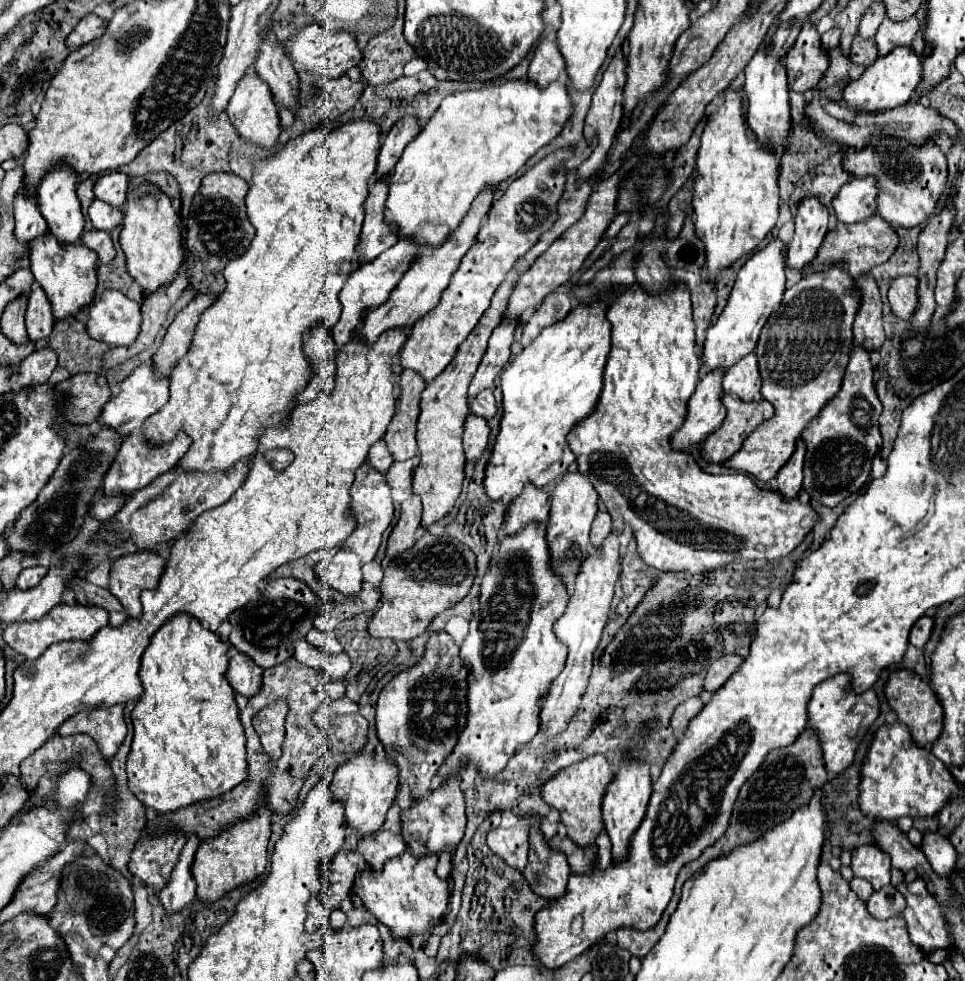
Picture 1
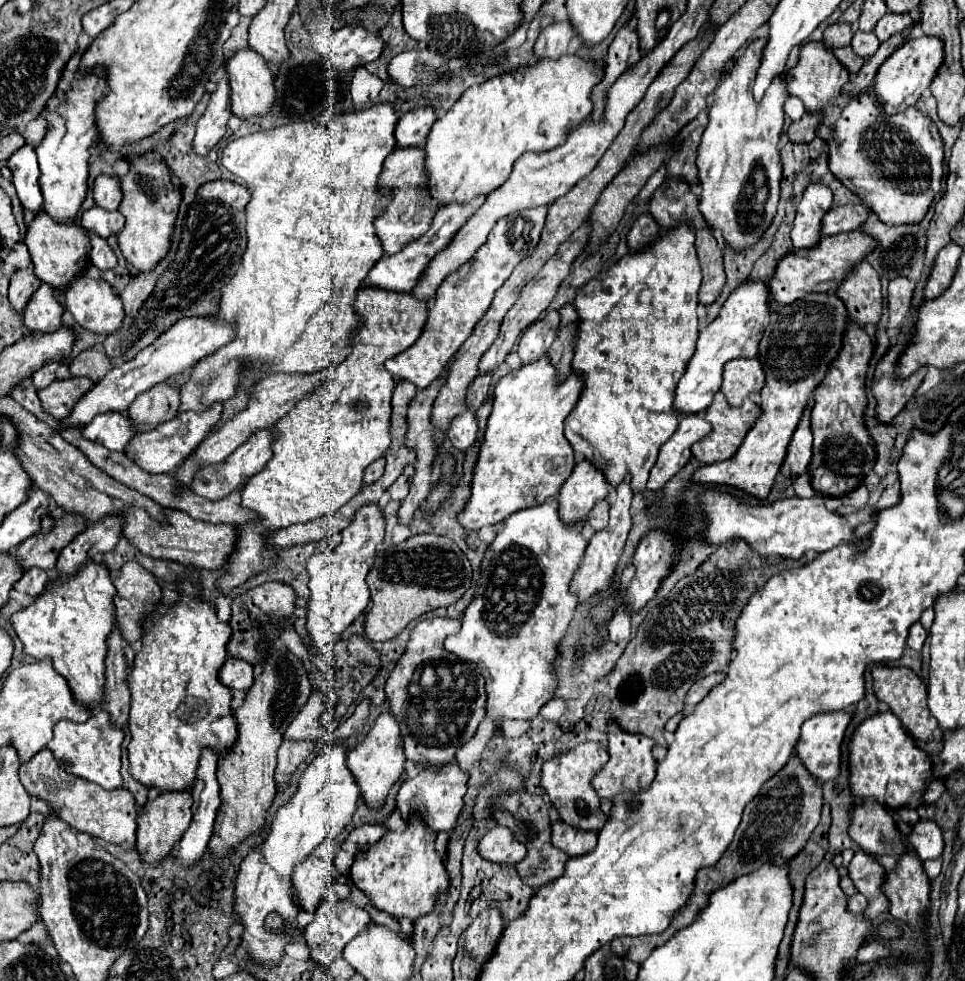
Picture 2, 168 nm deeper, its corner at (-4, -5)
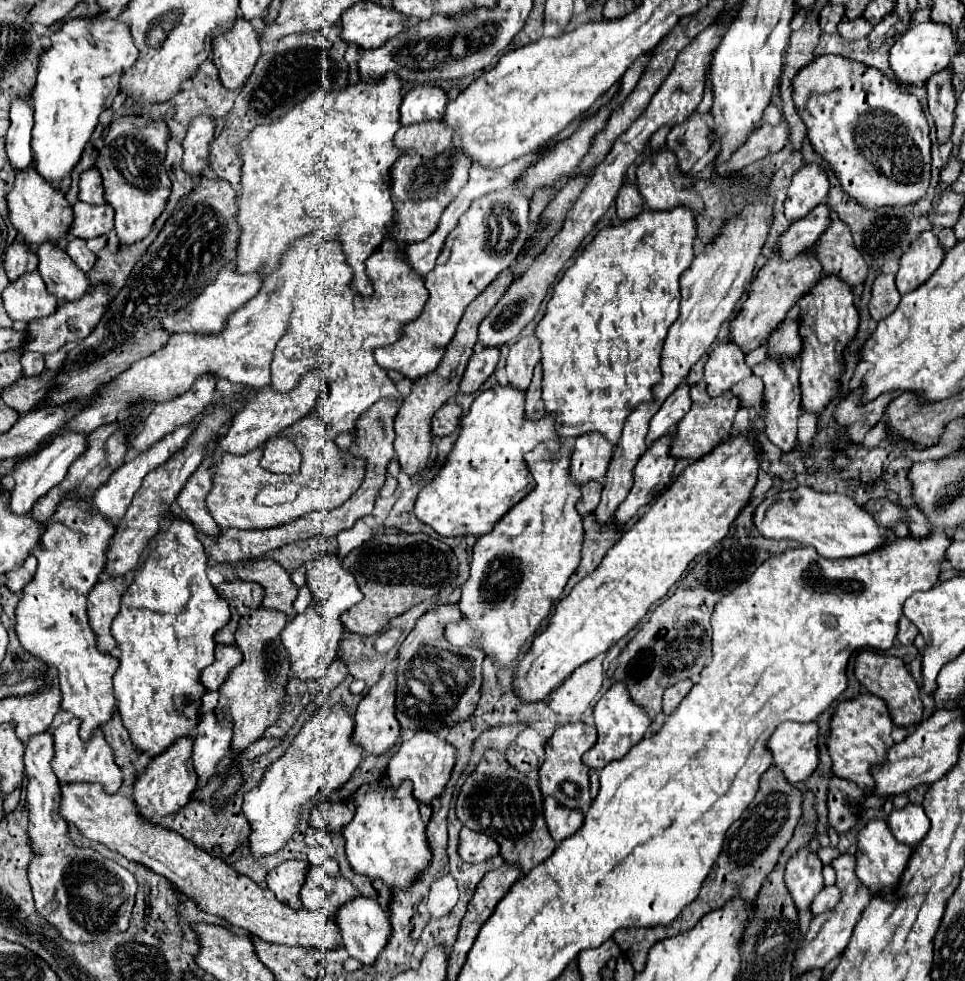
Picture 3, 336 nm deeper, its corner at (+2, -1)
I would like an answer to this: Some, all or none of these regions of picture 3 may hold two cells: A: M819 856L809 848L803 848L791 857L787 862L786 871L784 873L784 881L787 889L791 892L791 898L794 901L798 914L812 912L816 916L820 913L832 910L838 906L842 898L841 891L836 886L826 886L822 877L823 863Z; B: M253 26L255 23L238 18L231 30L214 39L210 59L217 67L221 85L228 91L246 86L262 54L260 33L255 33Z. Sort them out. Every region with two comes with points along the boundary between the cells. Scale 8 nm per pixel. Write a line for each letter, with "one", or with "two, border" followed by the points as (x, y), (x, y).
A: two, border (826, 886), (814, 897), (810, 905), (812, 911)
B: one

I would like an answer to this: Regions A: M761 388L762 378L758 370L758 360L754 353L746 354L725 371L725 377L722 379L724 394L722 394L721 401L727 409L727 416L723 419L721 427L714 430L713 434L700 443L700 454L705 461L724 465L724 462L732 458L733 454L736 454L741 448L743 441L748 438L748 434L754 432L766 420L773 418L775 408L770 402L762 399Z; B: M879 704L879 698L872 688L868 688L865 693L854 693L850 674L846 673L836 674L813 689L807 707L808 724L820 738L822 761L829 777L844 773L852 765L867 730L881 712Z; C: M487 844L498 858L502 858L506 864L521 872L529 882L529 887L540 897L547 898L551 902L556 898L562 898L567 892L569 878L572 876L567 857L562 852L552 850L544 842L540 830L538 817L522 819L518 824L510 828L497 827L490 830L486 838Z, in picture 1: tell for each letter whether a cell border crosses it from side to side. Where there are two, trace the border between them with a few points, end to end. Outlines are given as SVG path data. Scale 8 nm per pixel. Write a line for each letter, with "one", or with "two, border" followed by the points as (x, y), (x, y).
A: two, border (724, 393), (733, 393), (742, 401), (757, 401), (761, 399)
B: one
C: two, border (530, 819), (529, 850), (526, 866), (522, 873)

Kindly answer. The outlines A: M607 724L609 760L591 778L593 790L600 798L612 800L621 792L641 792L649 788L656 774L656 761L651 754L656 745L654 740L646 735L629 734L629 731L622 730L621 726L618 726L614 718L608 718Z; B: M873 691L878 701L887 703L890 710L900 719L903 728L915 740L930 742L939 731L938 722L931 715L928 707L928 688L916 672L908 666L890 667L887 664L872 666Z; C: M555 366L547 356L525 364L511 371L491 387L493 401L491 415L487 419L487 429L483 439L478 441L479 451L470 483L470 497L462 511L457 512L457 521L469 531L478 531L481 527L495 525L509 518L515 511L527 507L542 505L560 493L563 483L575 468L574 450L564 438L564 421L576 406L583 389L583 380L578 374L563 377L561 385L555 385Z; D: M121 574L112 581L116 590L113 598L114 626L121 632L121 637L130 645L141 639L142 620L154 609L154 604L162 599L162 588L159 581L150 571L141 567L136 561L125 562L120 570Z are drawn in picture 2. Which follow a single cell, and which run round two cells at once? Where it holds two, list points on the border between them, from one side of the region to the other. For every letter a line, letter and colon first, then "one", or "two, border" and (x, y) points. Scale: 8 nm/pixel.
A: one
B: one
C: one
D: one

